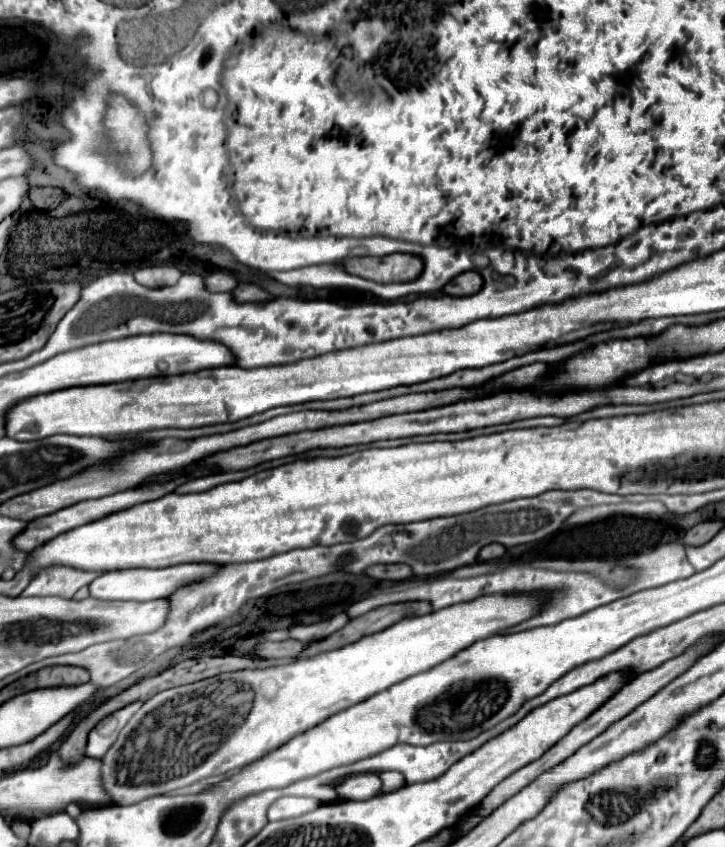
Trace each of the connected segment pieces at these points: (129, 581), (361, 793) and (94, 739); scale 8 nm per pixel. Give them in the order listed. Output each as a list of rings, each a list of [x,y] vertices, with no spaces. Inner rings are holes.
[[[181,564],[181,566],[169,566],[161,570],[115,570],[115,572],[105,572],[97,576],[89,584],[89,594],[97,600],[155,600],[155,598],[167,598],[171,592],[177,588],[201,580],[201,576],[209,576],[217,570],[213,564]]]
[[[355,774],[335,786],[339,800],[367,800],[381,792],[381,780],[377,774]]]
[[[141,702],[129,704],[129,708],[121,708],[121,712],[113,712],[113,716],[107,716],[105,720],[101,720],[101,724],[97,724],[97,728],[93,728],[93,732],[89,732],[89,742],[87,742],[87,748],[85,748],[85,756],[103,758],[105,752],[117,740],[121,728],[129,722],[129,718],[139,708],[141,708]]]

